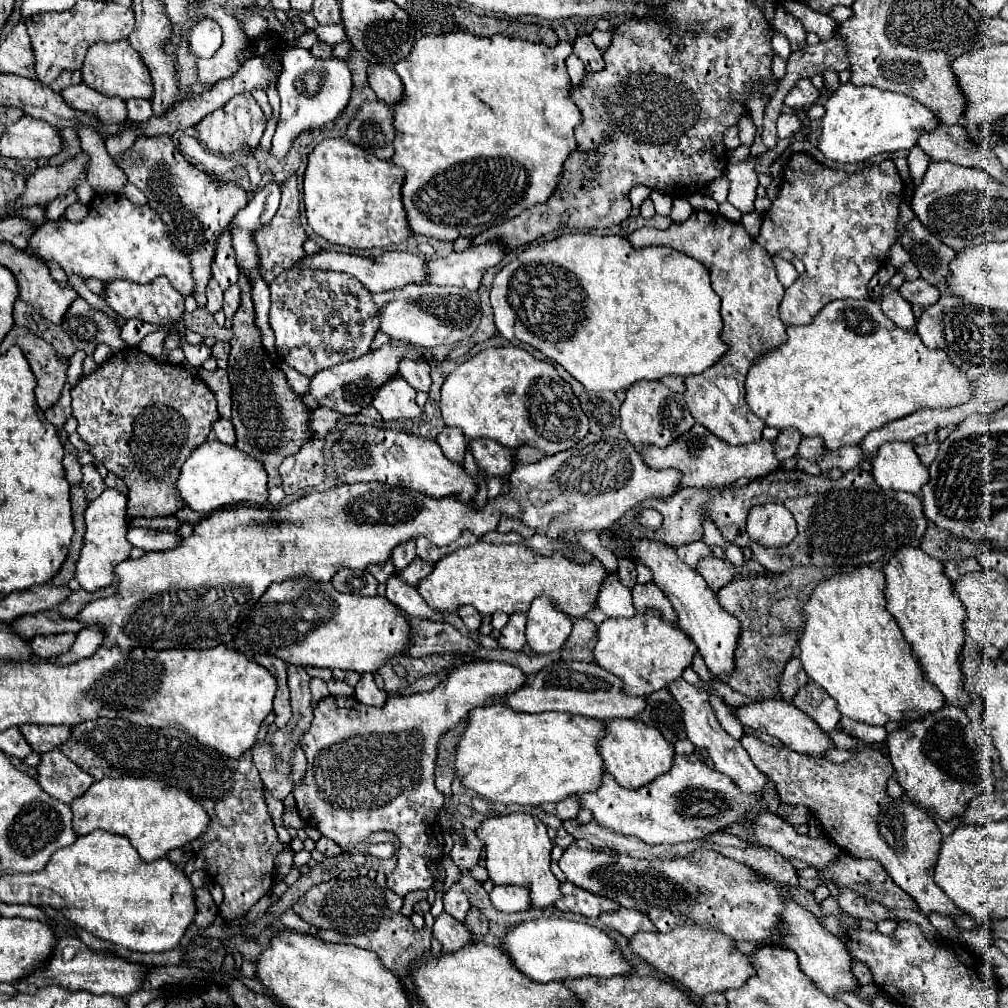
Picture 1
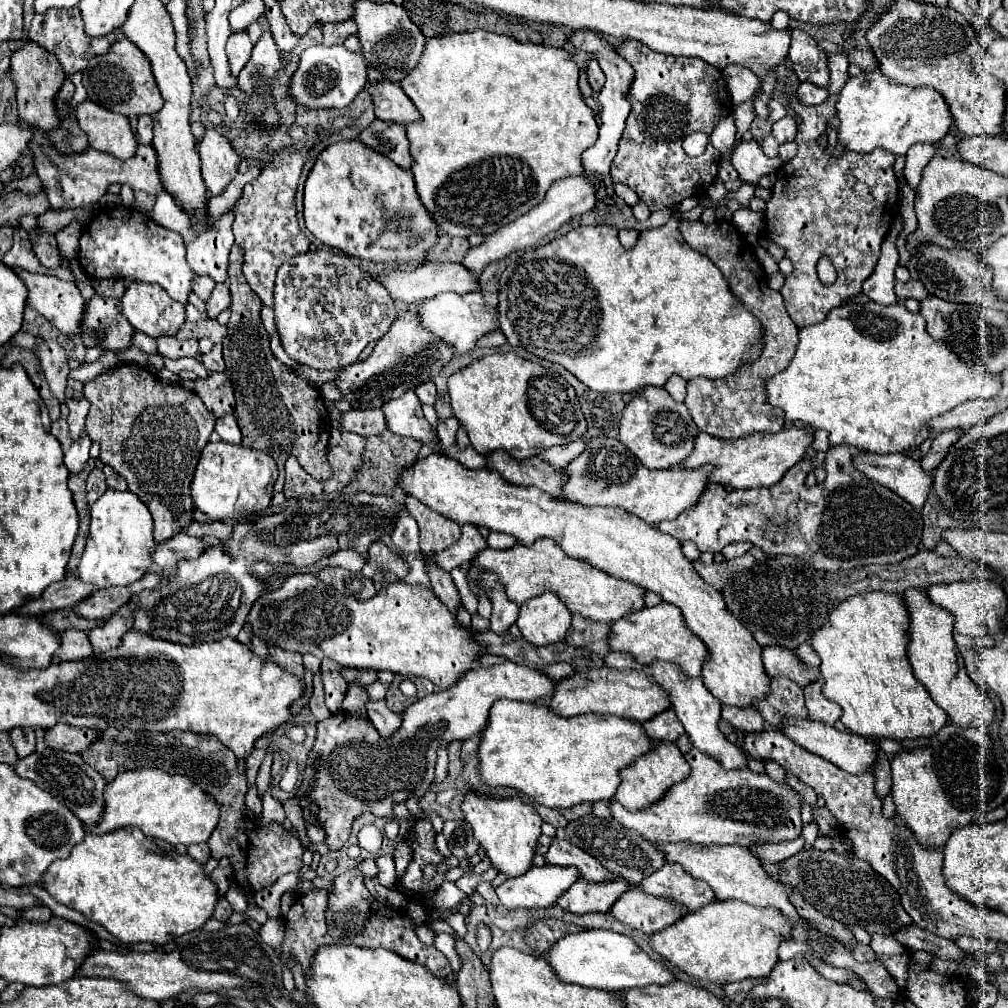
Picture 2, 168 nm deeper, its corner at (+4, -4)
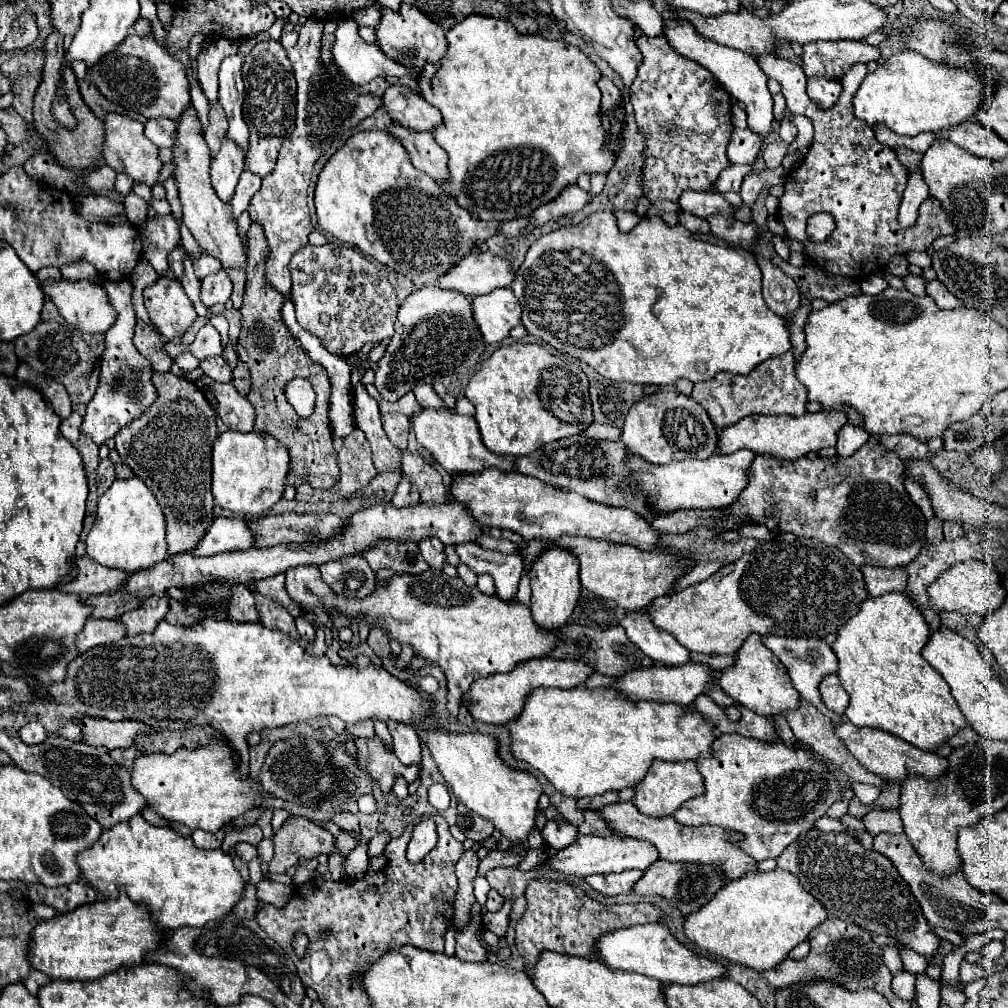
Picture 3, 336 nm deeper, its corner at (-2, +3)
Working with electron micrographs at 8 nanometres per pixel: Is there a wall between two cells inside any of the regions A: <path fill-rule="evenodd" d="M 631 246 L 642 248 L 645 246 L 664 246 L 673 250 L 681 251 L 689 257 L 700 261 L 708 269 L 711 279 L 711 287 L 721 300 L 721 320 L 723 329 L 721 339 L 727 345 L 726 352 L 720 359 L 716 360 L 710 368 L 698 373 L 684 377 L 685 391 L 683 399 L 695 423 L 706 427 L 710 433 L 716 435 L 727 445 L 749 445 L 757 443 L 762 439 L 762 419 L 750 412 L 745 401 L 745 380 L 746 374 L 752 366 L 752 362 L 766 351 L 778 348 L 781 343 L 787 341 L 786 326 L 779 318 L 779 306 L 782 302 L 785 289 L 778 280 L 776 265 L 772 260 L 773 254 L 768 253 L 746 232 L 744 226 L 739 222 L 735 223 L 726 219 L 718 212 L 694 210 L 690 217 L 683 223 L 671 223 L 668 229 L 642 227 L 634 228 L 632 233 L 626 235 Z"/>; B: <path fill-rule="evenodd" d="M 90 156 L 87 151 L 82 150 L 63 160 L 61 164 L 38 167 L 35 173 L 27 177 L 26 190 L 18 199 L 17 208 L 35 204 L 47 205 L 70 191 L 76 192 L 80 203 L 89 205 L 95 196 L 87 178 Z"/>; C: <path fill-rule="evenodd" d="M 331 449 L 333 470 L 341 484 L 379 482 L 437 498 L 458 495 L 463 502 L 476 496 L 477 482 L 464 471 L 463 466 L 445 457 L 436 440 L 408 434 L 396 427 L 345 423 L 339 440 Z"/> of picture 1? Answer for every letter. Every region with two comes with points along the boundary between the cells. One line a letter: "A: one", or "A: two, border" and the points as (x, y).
A: one
B: one
C: one

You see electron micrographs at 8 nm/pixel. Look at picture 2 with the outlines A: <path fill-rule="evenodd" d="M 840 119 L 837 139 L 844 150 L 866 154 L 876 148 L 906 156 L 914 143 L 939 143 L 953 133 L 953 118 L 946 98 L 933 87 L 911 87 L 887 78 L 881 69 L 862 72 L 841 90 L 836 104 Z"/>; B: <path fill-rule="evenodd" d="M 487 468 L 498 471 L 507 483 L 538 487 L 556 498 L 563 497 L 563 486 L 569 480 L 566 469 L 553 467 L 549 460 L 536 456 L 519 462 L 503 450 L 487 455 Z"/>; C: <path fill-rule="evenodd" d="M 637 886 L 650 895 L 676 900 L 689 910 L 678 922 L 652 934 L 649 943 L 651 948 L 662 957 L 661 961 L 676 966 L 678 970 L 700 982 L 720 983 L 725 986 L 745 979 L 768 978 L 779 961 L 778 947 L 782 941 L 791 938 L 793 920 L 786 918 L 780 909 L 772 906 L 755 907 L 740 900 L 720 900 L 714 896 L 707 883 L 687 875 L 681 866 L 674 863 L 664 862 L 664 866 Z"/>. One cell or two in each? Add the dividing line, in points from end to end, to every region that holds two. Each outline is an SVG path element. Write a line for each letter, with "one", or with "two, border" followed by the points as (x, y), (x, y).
A: one
B: one
C: two, border (716, 899), (702, 905), (689, 912)

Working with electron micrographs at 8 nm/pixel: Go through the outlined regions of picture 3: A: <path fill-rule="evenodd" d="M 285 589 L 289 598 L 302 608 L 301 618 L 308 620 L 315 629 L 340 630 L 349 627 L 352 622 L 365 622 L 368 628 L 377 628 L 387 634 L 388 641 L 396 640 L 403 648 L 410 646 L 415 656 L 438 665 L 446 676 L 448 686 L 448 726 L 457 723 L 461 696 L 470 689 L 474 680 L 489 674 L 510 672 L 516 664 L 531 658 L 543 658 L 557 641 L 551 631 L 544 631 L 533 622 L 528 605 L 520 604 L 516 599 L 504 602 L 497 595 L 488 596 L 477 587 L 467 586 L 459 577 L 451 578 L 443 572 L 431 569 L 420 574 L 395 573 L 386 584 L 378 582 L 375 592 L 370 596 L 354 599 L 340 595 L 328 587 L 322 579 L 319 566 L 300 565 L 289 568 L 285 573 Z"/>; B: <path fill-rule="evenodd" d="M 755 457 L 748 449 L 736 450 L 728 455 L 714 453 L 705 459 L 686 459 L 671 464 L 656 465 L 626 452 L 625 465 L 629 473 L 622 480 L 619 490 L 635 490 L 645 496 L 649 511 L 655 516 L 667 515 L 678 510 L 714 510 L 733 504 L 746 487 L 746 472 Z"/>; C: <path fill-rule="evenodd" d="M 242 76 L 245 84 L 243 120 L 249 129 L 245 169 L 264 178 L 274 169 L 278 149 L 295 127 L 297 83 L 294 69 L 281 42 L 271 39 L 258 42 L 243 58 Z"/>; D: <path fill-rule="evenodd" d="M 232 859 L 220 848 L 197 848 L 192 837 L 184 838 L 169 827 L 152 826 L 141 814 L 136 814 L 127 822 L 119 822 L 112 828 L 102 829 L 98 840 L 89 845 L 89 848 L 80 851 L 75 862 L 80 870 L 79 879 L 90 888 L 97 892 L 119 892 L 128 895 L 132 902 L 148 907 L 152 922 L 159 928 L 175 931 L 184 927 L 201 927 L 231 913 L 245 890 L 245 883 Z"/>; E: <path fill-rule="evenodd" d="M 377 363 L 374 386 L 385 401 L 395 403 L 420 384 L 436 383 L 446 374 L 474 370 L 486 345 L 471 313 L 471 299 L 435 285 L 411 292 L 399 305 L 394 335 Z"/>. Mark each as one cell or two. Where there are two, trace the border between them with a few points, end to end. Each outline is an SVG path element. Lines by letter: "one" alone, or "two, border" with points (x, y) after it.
A: one
B: one
C: one
D: one
E: one

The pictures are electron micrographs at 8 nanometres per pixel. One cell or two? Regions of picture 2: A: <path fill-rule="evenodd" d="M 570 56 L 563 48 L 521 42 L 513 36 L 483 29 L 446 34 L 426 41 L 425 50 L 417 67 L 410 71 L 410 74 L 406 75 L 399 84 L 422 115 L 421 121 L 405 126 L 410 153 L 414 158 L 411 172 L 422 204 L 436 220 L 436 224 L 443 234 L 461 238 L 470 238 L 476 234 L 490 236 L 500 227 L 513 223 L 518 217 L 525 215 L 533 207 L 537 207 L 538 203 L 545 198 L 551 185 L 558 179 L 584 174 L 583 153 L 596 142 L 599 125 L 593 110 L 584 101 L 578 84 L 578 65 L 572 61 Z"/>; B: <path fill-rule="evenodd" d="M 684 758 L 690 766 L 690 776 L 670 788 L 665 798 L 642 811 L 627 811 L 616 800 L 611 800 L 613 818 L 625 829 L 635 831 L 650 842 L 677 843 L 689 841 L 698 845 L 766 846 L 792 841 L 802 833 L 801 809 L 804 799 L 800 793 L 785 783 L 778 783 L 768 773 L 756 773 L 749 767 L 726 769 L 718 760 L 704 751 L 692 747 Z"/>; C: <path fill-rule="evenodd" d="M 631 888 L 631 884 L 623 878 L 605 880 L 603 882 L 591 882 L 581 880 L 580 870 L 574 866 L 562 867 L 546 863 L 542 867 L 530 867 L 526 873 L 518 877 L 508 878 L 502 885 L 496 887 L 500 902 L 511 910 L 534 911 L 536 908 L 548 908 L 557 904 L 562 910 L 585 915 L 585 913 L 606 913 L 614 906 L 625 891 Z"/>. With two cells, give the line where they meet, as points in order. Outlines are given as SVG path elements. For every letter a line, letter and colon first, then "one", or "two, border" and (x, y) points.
A: one
B: one
C: two, border (580, 880), (570, 886), (556, 900), (557, 903)

